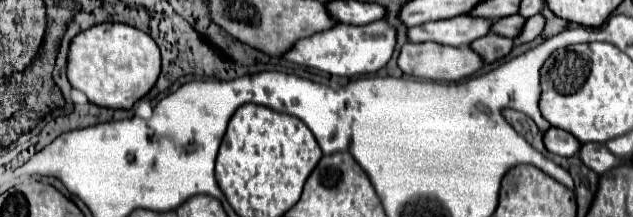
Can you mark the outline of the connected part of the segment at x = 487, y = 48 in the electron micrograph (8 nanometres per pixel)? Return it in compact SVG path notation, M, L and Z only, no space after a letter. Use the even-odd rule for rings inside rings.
M487 34L485 38L479 38L477 42L473 42L471 48L481 54L485 64L491 64L491 62L495 62L499 58L505 58L511 52L513 40L511 38L503 38L499 34Z

